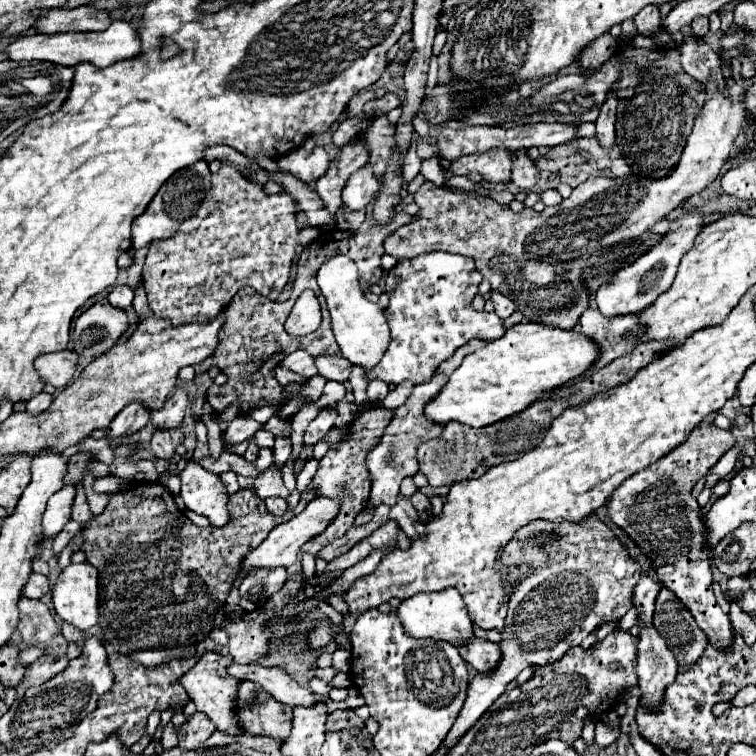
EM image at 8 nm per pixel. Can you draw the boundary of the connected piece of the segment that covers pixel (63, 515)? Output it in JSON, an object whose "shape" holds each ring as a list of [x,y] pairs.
{"shape":[[[66,485],[50,497],[44,519],[42,519],[42,527],[44,527],[46,537],[58,535],[62,531],[62,527],[68,523],[70,513],[72,513],[72,505],[74,505],[74,497],[76,497],[74,485]]]}

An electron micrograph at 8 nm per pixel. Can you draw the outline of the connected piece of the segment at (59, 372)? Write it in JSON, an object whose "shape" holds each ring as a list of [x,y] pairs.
{"shape":[[[70,349],[46,353],[36,359],[36,371],[46,383],[54,385],[56,389],[64,389],[72,383],[76,365],[78,365],[78,353]]]}

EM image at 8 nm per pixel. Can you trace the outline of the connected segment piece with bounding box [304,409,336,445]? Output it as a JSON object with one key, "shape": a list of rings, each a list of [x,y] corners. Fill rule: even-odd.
{"shape":[[[330,409],[330,411],[322,411],[310,425],[308,425],[308,431],[304,435],[304,445],[314,445],[318,443],[330,429],[332,429],[332,423],[336,419],[336,411]]]}

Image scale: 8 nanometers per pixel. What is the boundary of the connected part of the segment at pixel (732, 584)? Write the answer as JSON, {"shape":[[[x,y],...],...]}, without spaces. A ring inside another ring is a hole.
{"shape":[[[732,577],[730,581],[728,581],[728,591],[730,593],[742,593],[742,591],[746,591],[746,589],[750,589],[750,581],[748,581],[748,577]]]}

